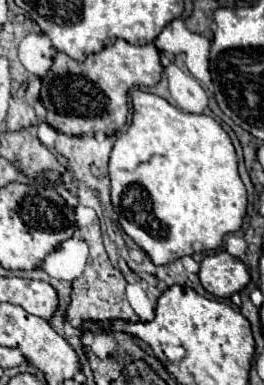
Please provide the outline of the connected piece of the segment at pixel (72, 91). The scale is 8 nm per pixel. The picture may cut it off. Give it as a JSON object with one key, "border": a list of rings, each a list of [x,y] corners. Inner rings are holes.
{"border":[[[117,40],[113,46],[87,56],[83,62],[75,62],[67,54],[59,52],[53,60],[51,70],[43,78],[43,88],[41,88],[41,100],[47,108],[47,124],[51,124],[59,132],[75,134],[75,136],[83,134],[83,132],[99,132],[99,130],[117,132],[127,122],[127,92],[133,86],[157,84],[161,78],[161,72],[163,72],[163,66],[159,62],[159,50],[155,48],[155,44],[133,46],[125,40]]]}

